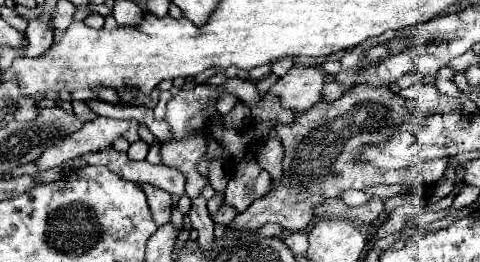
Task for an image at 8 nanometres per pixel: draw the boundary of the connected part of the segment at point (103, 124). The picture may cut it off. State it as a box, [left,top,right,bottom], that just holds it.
[36,117,130,169]

